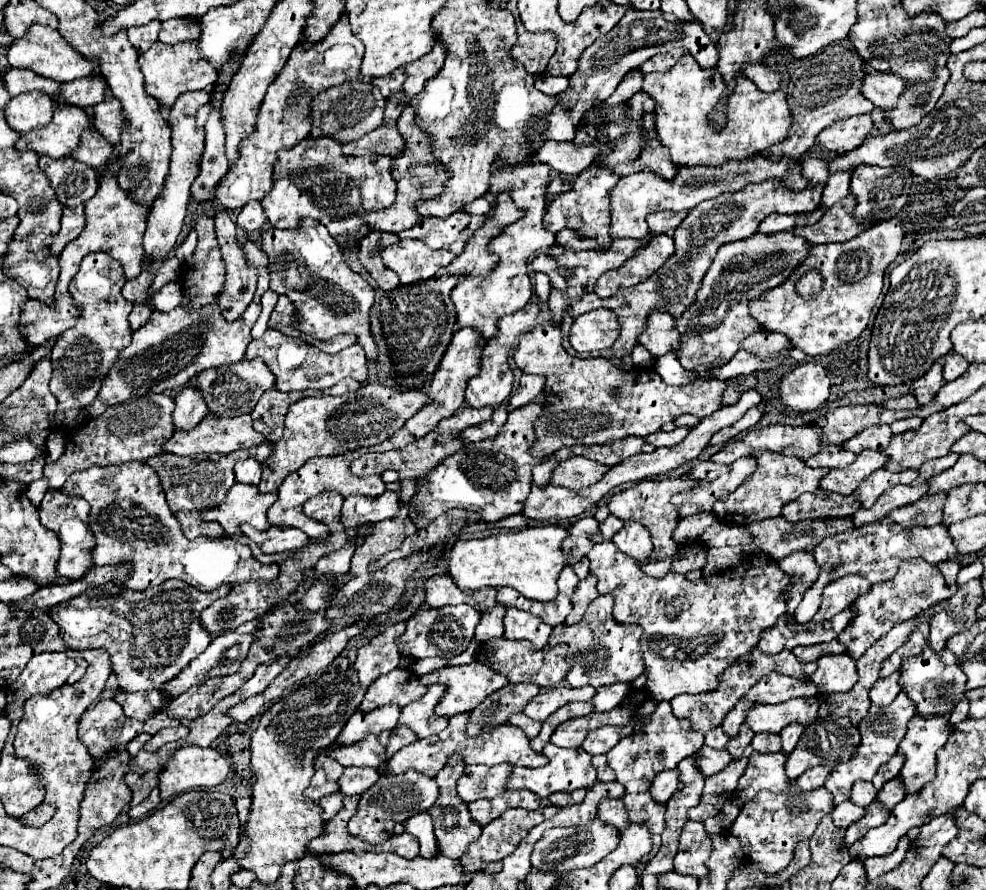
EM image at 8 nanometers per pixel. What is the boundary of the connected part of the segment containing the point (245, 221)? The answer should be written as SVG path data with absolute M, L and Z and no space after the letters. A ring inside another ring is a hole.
M249 202L241 208L239 216L237 216L237 226L241 226L247 232L255 232L261 230L265 222L265 212L261 202Z

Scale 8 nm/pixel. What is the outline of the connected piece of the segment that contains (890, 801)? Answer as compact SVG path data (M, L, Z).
M893 778L893 780L889 780L889 782L883 786L883 790L877 794L875 802L883 804L883 808L891 810L891 808L893 808L897 802L901 802L903 798L905 798L905 792L903 792L903 788L901 788L901 780L899 780L899 778Z

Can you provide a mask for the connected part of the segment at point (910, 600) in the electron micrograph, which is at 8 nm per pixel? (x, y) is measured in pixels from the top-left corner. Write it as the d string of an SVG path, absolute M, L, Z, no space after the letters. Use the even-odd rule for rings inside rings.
M915 558L915 562L901 562L895 578L891 582L873 584L867 594L859 594L855 602L851 602L849 610L855 610L855 618L849 622L849 626L839 634L839 642L845 644L851 658L857 660L873 642L877 642L881 636L885 636L895 624L913 618L915 614L927 610L929 606L935 606L937 602L951 598L955 594L955 586L945 586L943 574L935 564L923 562L921 558Z

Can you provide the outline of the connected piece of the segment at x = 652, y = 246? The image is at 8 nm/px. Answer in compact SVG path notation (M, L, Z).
M653 234L647 246L641 246L619 270L609 270L595 284L595 294L601 298L613 296L615 290L625 286L635 286L643 282L649 274L663 266L663 262L675 252L673 238L667 234Z

